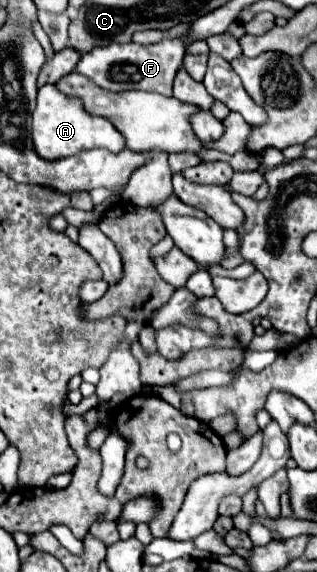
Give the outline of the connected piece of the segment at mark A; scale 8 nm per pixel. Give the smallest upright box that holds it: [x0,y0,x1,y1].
[31,86,125,160]

